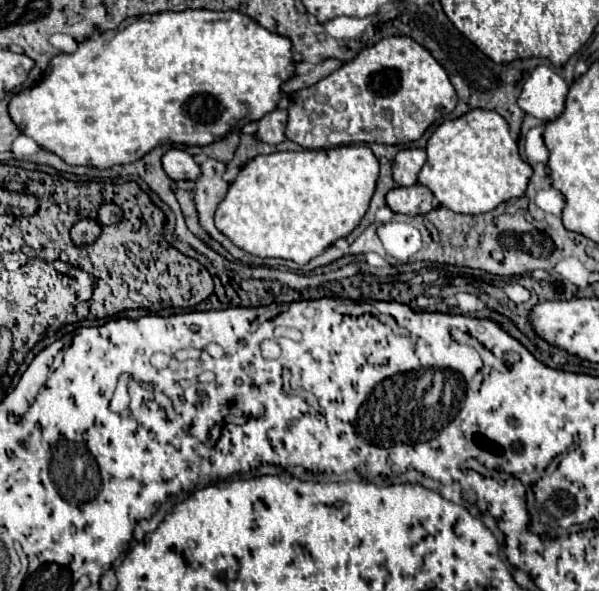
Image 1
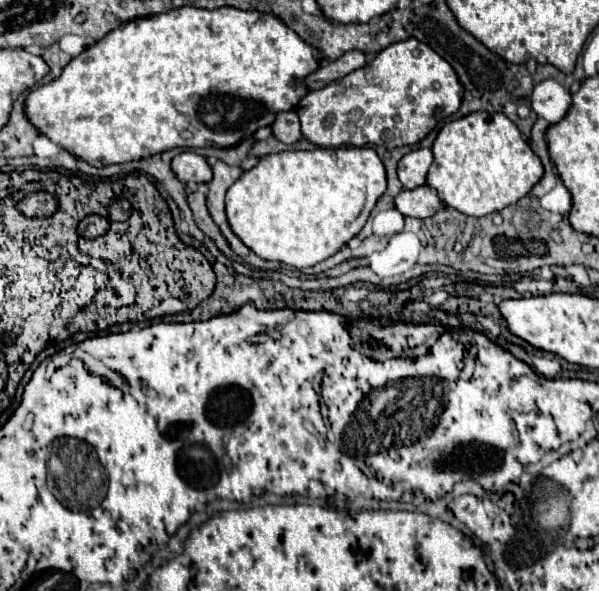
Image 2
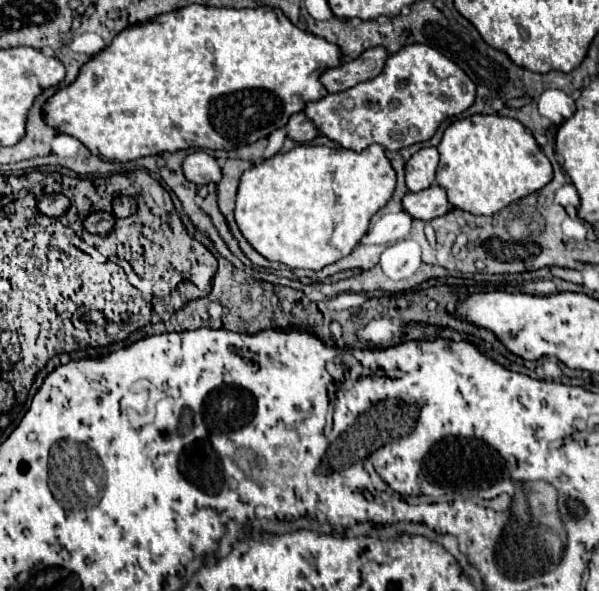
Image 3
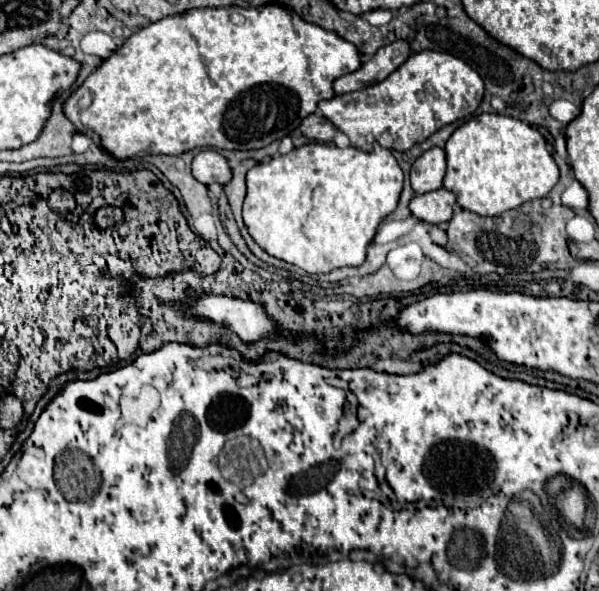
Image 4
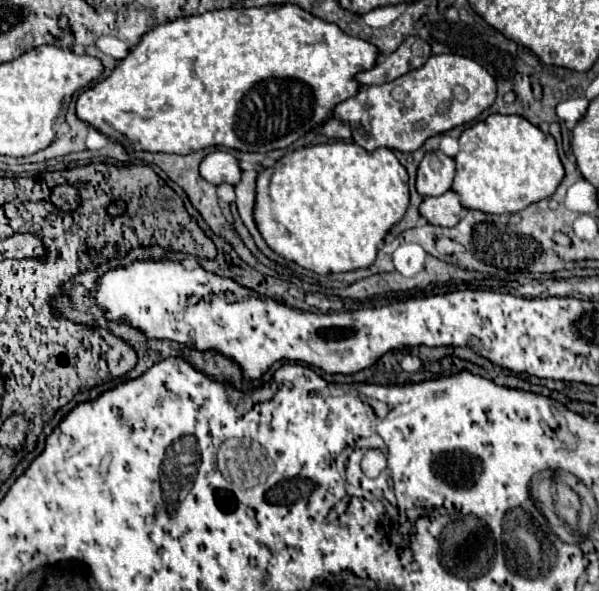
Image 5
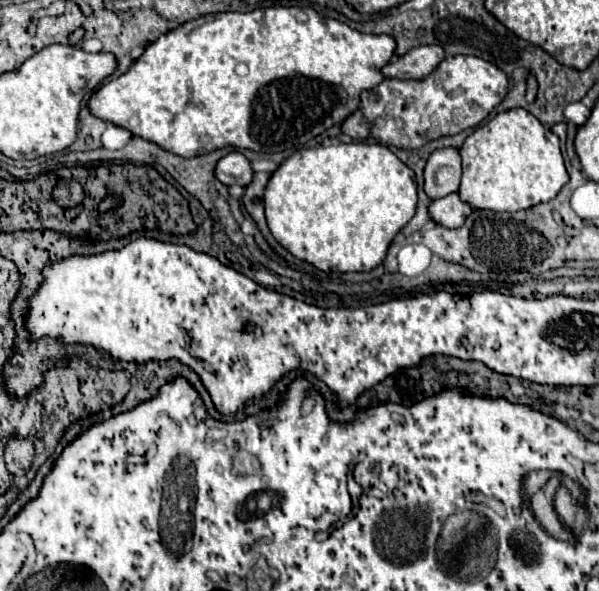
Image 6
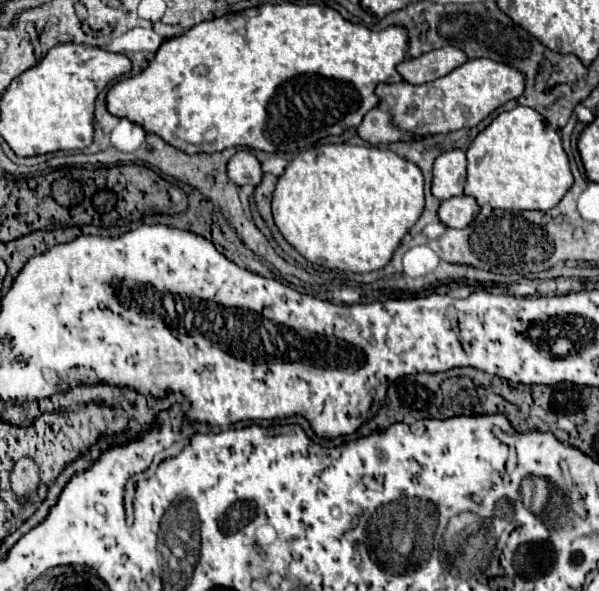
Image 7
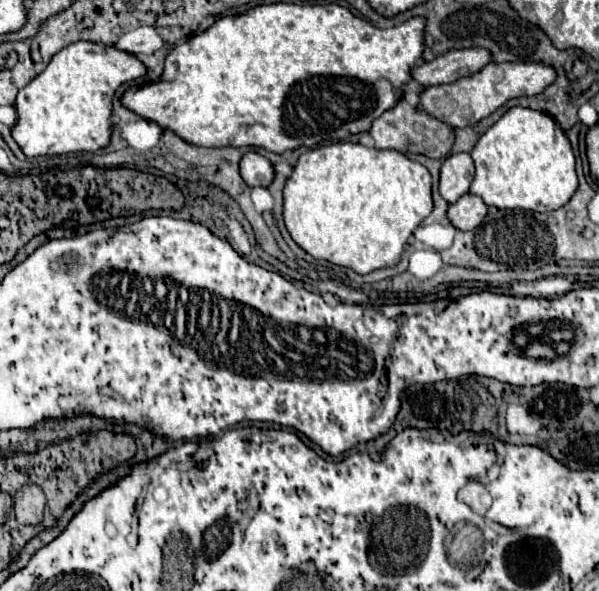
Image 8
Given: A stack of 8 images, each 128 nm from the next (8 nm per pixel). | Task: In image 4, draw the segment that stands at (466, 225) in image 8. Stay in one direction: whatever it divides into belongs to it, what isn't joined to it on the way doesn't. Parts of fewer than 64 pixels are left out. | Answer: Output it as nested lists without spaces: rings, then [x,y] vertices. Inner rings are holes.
[[[438,188],[426,194],[416,194],[410,200],[410,212],[418,220],[424,220],[430,224],[442,224],[450,220],[454,206],[456,206],[456,196],[446,188]]]

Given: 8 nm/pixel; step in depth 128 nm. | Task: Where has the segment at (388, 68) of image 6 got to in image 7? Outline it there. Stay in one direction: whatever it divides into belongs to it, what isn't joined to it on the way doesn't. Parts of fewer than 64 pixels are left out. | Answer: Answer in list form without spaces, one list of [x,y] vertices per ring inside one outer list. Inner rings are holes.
[[[444,46],[432,52],[426,52],[420,58],[406,58],[398,64],[398,74],[410,84],[426,84],[432,82],[456,66],[464,64],[466,56],[462,50],[454,46]]]

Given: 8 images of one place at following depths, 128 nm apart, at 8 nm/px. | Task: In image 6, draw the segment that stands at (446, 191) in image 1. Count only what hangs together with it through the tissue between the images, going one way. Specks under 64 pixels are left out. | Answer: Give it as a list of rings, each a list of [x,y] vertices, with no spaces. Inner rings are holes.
[[[512,108],[508,112],[500,112],[488,124],[476,128],[464,140],[460,156],[462,156],[462,182],[458,194],[466,204],[480,210],[492,210],[492,212],[526,210],[534,204],[552,200],[560,192],[560,188],[568,182],[568,172],[564,168],[558,136],[554,132],[548,132],[524,108]]]

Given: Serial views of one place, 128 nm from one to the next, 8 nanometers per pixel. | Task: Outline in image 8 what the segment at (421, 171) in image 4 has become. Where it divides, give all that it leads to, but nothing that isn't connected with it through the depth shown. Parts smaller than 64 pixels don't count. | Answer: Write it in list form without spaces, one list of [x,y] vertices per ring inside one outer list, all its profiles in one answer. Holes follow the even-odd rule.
[[[458,152],[450,154],[440,168],[440,186],[438,192],[446,202],[456,202],[468,192],[468,186],[474,176],[474,162],[470,154]]]

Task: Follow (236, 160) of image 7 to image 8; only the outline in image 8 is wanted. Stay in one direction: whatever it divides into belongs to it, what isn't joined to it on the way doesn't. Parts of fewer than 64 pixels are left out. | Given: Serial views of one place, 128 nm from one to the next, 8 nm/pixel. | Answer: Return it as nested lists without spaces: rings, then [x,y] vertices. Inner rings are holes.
[[[246,152],[240,160],[240,176],[250,188],[268,186],[274,178],[274,170],[268,158],[260,156],[258,152]]]

